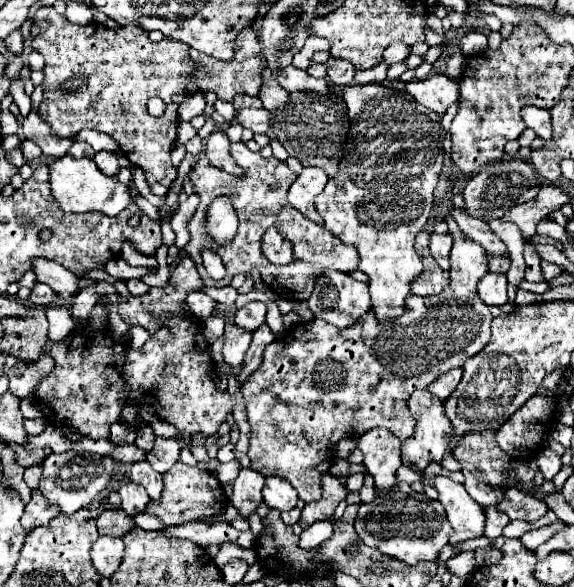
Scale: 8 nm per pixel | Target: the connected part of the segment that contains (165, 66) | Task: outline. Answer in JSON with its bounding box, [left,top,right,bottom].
[33,17,263,187]

